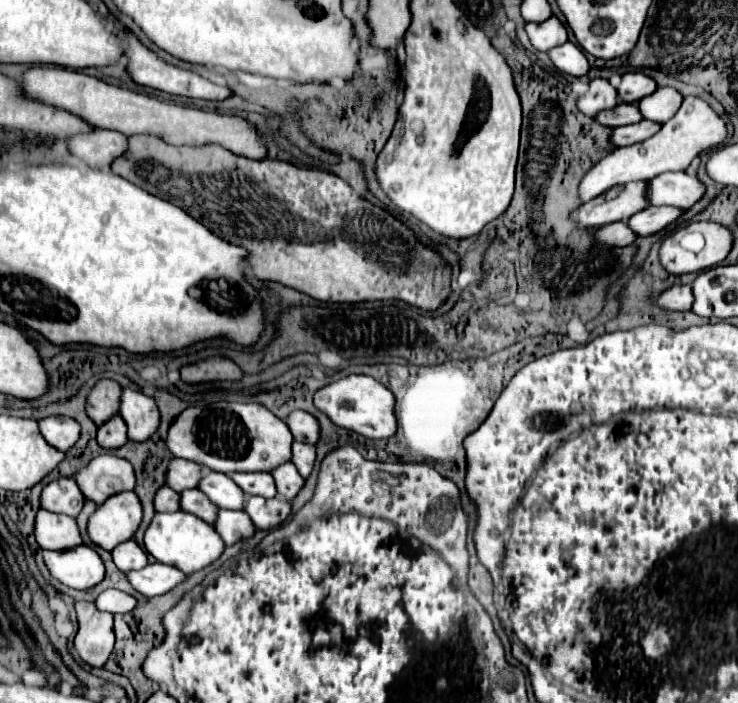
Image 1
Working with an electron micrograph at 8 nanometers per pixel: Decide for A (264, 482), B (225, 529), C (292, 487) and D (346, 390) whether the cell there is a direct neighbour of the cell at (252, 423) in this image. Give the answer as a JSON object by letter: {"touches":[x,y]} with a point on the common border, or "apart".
{"A":{"touches":[249,471]},"B":"apart","C":{"touches":[279,464]},"D":"apart"}

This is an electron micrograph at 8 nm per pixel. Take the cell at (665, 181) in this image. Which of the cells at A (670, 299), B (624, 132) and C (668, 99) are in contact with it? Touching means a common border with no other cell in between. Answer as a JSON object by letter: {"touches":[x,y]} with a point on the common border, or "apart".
{"A":"apart","B":"apart","C":"apart"}

